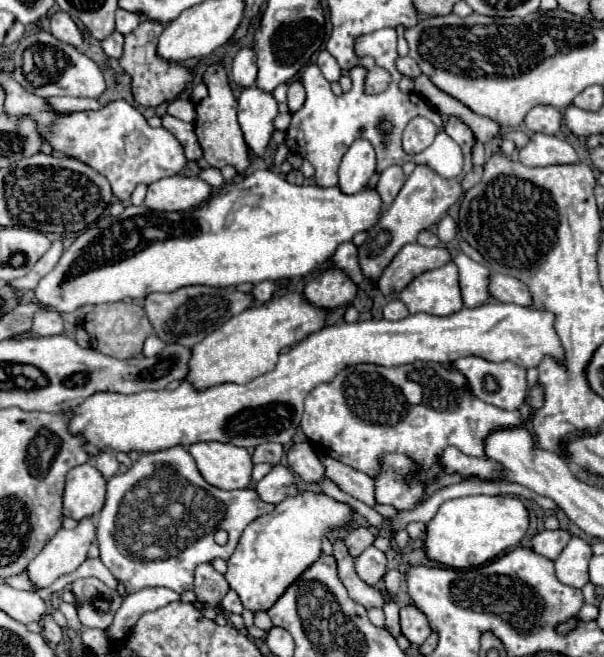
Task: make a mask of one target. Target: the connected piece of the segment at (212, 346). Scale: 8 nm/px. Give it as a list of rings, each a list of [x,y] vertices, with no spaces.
[[[286,293],[282,297],[272,297],[270,301],[248,307],[244,313],[228,319],[220,329],[212,331],[200,345],[192,347],[188,381],[196,389],[206,389],[220,383],[248,383],[254,377],[268,373],[276,367],[278,355],[284,347],[292,347],[304,337],[326,327],[326,317],[330,311],[310,305],[302,293]]]

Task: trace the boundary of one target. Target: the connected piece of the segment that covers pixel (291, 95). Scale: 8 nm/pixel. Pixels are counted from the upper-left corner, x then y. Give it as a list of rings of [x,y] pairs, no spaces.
[[[298,81],[290,83],[290,87],[288,87],[288,109],[290,109],[290,113],[298,111],[304,105],[304,99],[306,99],[306,91],[304,91],[302,83],[298,83]]]

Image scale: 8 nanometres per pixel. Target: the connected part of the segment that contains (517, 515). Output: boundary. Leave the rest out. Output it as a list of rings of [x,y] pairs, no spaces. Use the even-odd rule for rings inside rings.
[[[474,495],[444,501],[432,521],[426,523],[426,557],[452,569],[470,569],[492,561],[510,547],[516,547],[528,529],[528,511],[516,497]]]

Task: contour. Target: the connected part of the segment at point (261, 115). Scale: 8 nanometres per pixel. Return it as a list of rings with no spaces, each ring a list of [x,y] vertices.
[[[246,87],[238,99],[238,123],[244,133],[244,141],[254,155],[262,155],[270,135],[274,133],[274,117],[278,115],[278,103],[272,93],[260,87]]]

